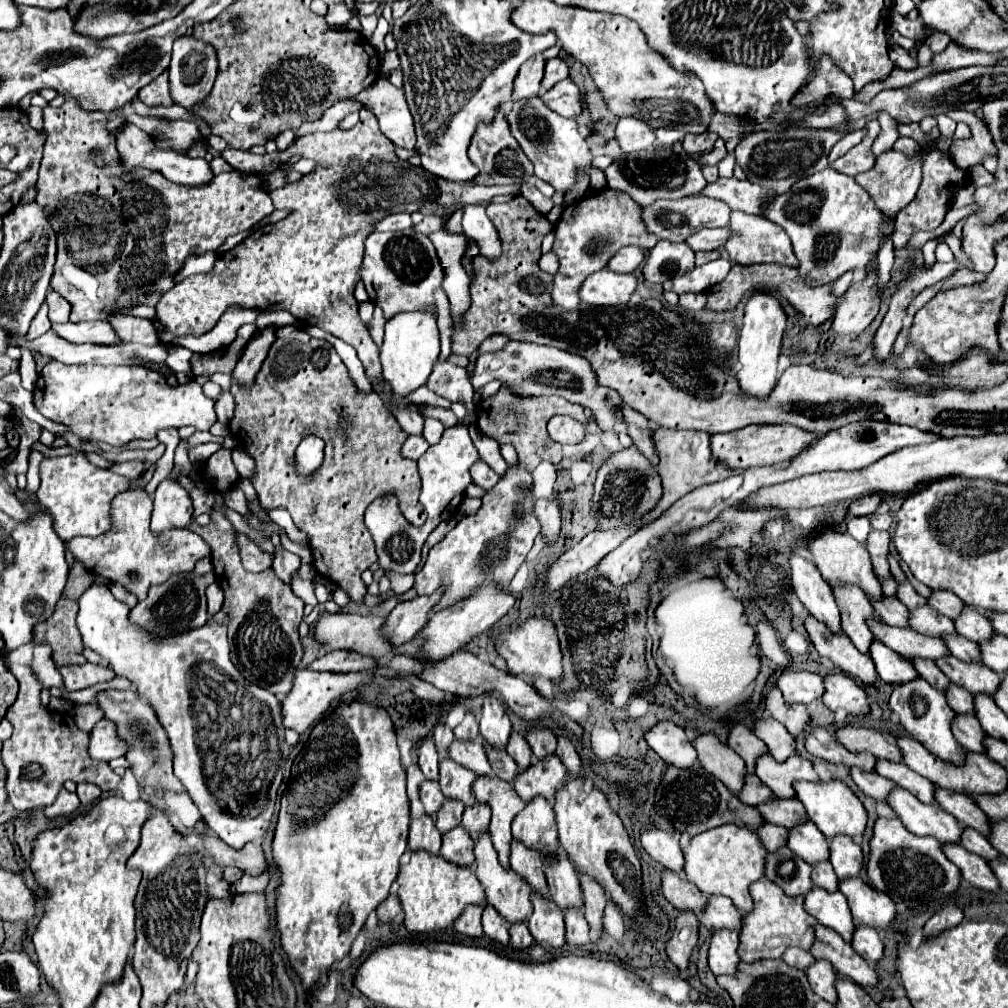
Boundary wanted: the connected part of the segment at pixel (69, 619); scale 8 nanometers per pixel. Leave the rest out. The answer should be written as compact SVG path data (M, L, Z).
M62 598L56 604L56 612L52 614L52 618L36 626L34 642L48 642L52 646L52 660L56 668L86 662L86 658L82 656L84 644L76 626L76 614L78 604Z

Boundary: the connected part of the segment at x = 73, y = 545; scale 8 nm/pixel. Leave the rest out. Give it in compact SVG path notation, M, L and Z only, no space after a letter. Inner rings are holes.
M142 488L128 490L128 492L124 492L124 494L114 498L114 502L112 502L112 528L106 534L96 536L96 538L76 536L76 538L72 538L68 542L68 548L76 558L80 558L84 562L84 566L92 574L98 574L98 576L108 578L110 582L122 584L126 590L134 592L138 596L138 600L144 600L150 586L154 586L158 582L166 582L168 576L172 576L176 572L194 570L194 564L200 558L210 554L208 544L198 534L194 534L190 530L164 530L162 534L154 534L150 530L150 514L152 514L152 498L150 498L150 494L146 494L146 490L142 490Z

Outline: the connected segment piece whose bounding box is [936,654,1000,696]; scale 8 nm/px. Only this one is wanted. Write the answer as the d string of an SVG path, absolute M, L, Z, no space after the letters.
M948 654L944 658L936 660L936 666L956 684L962 684L970 694L978 694L978 692L986 692L986 694L994 694L996 688L1000 686L1000 676L990 670L984 664L976 664L976 662L964 662L958 660L956 656Z

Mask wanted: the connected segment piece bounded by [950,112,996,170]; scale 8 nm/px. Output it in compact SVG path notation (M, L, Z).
M964 114L964 120L968 122L970 130L972 130L972 138L970 140L954 140L952 148L950 148L950 158L954 160L954 164L962 170L968 170L970 166L982 164L982 160L988 154L996 154L996 146L992 142L992 136L988 134L988 128L984 126L984 120L980 120L976 114Z

